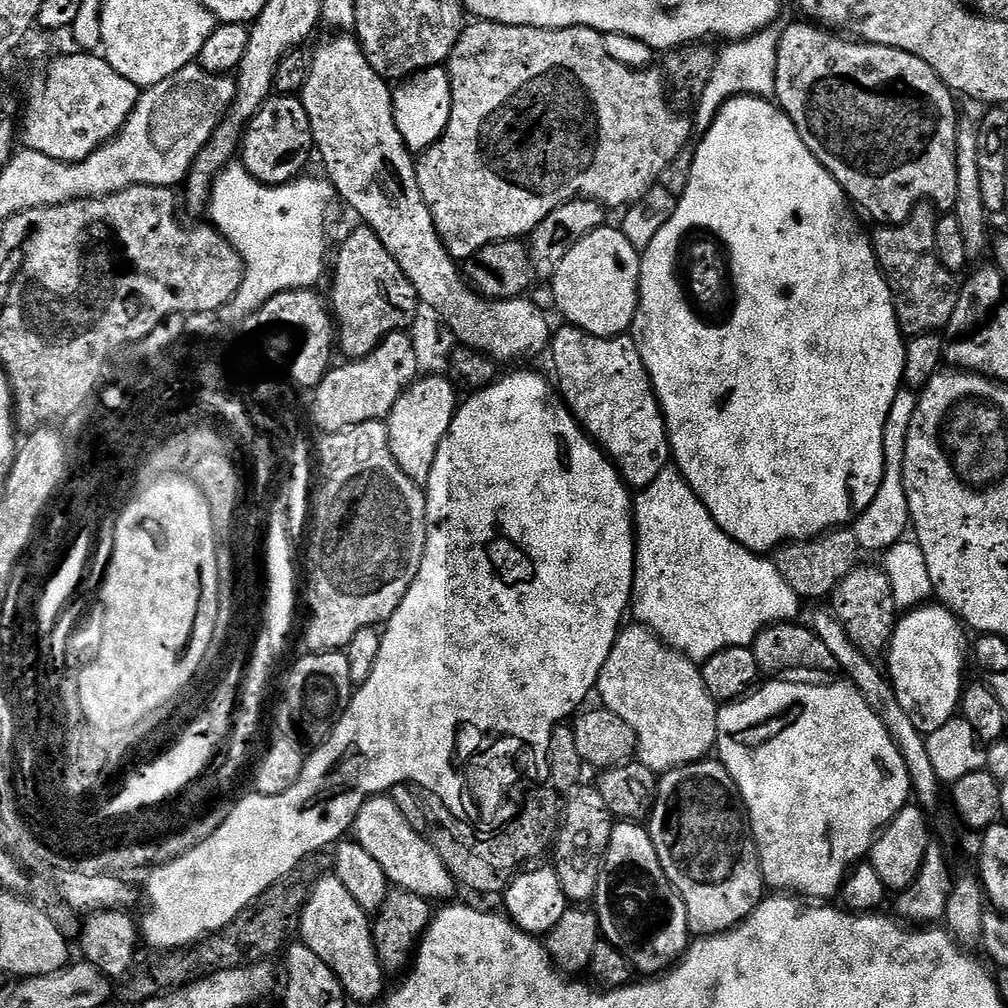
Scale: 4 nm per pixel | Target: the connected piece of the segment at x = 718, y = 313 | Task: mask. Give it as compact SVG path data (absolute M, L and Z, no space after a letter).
M688 224L676 240L676 252L672 252L672 280L680 288L680 300L692 315L696 324L704 324L712 332L732 328L736 312L740 312L740 280L736 280L736 259L732 257L732 244L708 228L708 224Z

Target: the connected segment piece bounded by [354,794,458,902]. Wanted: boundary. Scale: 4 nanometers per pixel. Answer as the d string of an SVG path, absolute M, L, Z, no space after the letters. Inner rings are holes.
M381 794L379 796L373 796L371 800L367 800L367 802L365 802L365 804L362 806L362 810L356 816L356 822L354 825L354 839L356 839L360 845L362 845L362 847L364 847L364 849L366 849L367 852L373 856L373 858L378 858L378 866L382 866L382 870L386 870L389 881L391 881L395 887L405 888L408 892L413 892L419 896L426 896L428 897L429 901L432 902L437 902L436 900L444 899L444 901L447 901L449 898L452 898L447 898L447 896L452 896L455 894L456 890L458 891L457 880L452 876L446 865L443 864L442 858L439 857L439 854L436 852L435 847L432 845L428 836L414 831L414 829L410 826L410 822L406 822L406 818L402 818L402 810L398 810L398 806L394 806L391 795Z

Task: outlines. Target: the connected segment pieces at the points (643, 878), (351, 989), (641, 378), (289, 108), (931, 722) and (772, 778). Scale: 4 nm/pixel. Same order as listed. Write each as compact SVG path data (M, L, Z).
M613 823L610 846L604 856L604 868L598 878L594 911L600 919L601 937L611 942L632 963L633 969L637 973L644 972L640 974L645 977L652 978L667 972L684 955L690 943L686 902L678 890L674 890L670 878L666 878L666 870L662 870L662 862L658 862L658 850L654 850L654 842L643 823Z
M328 874L316 885L311 885L308 901L304 903L304 913L300 915L299 939L310 950L314 950L314 954L318 954L318 958L322 958L326 966L334 970L334 974L342 982L345 993L351 999L353 996L364 1004L370 1003L371 1000L379 1001L385 991L386 973L376 953L372 926L373 921L369 913L364 912L362 906L358 906L358 902L354 902L346 886L338 882L335 874Z
M571 326L563 327L564 328L557 327L555 331L553 331L550 341L550 353L552 352L552 368L556 371L554 380L558 385L558 391L564 403L567 404L569 410L572 411L576 421L580 423L580 427L604 449L609 460L611 460L612 463L616 465L616 469L620 471L620 476L623 478L624 483L628 485L629 489L639 490L650 486L654 482L654 478L658 478L658 474L662 474L662 470L669 467L670 449L668 447L668 425L664 423L664 412L660 409L660 400L656 396L656 387L652 385L650 374L642 362L639 343L637 343L633 337L631 340L631 335L628 334L623 336L591 336L590 333L583 332L581 328L573 328Z
M273 95L268 99L248 121L248 127L244 129L242 147L238 152L246 171L263 184L288 184L301 175L300 172L308 164L308 159L314 156L312 143L312 131L310 130L310 118L304 109L303 99L296 96Z
M936 602L905 611L897 619L886 653L886 675L892 681L894 694L898 694L898 702L902 702L902 710L910 714L910 722L920 732L938 730L957 715L966 684L964 632L965 625L955 614Z
M772 678L764 683L749 692L747 696L725 703L717 711L718 730L715 751L718 753L720 763L726 766L726 770L732 775L740 791L740 798L746 809L746 819L752 829L752 837L756 839L756 849L760 855L760 869L764 875L765 885L769 889L779 890L784 894L799 894L804 898L832 898L828 896L834 895L835 892L837 895L843 889L848 873L871 853L872 844L884 831L884 827L902 809L909 807L910 797L913 795L910 774L906 770L906 762L902 762L902 754L894 738L886 730L876 711L868 705L864 695L850 682L799 684Z

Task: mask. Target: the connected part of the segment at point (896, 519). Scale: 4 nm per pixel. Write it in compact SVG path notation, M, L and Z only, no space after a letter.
M902 386L895 395L894 403L890 408L890 414L886 418L886 426L883 427L883 454L884 454L884 476L882 486L875 495L867 510L856 518L852 529L858 538L859 546L863 551L885 552L890 545L905 537L905 530L909 529L911 516L909 514L909 503L906 501L905 482L903 470L905 464L906 438L909 436L909 428L912 425L914 412L917 409L919 397L917 393Z

